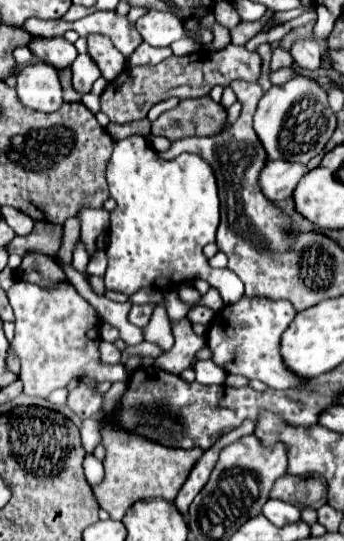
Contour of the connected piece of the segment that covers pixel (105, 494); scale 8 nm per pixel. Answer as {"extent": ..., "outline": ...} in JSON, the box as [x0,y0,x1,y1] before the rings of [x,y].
{"extent":[94,421,204,521],"outline":[[[100,421],[100,431],[102,431],[102,443],[106,447],[104,479],[100,485],[94,487],[94,495],[98,499],[98,505],[104,511],[108,511],[110,517],[116,521],[122,521],[128,507],[140,499],[162,497],[174,501],[176,493],[188,479],[188,473],[192,471],[194,463],[204,453],[200,447],[194,449],[164,447],[156,441],[150,441],[142,435],[122,429],[114,421]]]}

